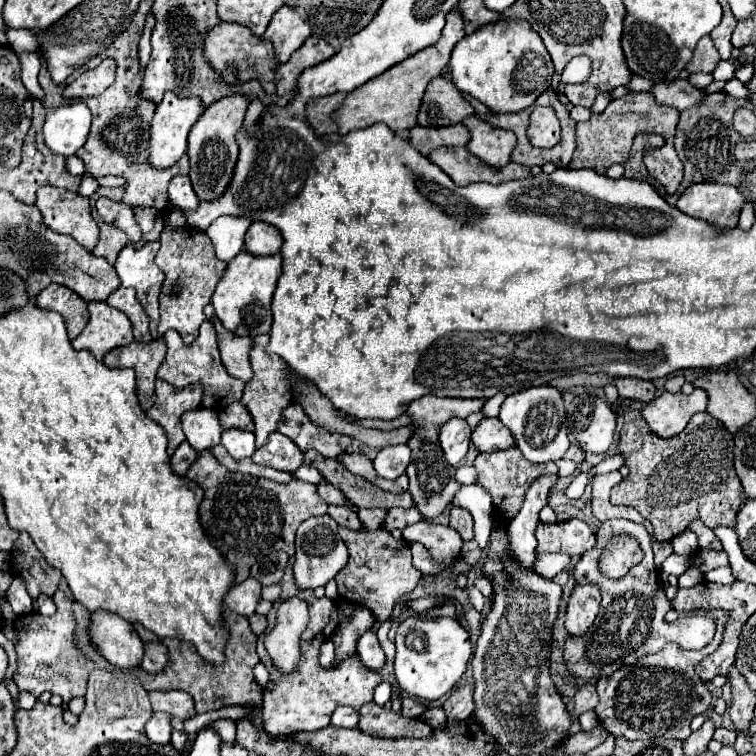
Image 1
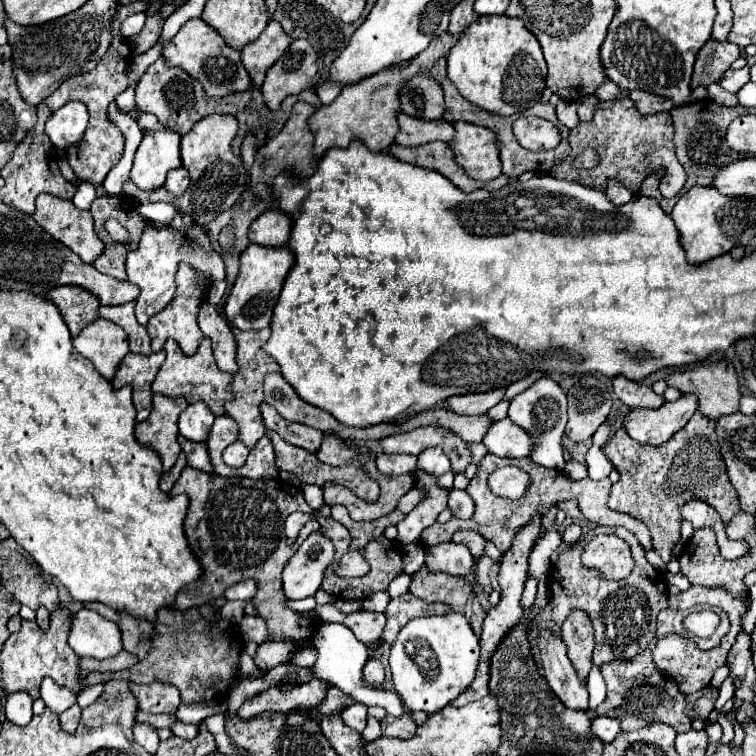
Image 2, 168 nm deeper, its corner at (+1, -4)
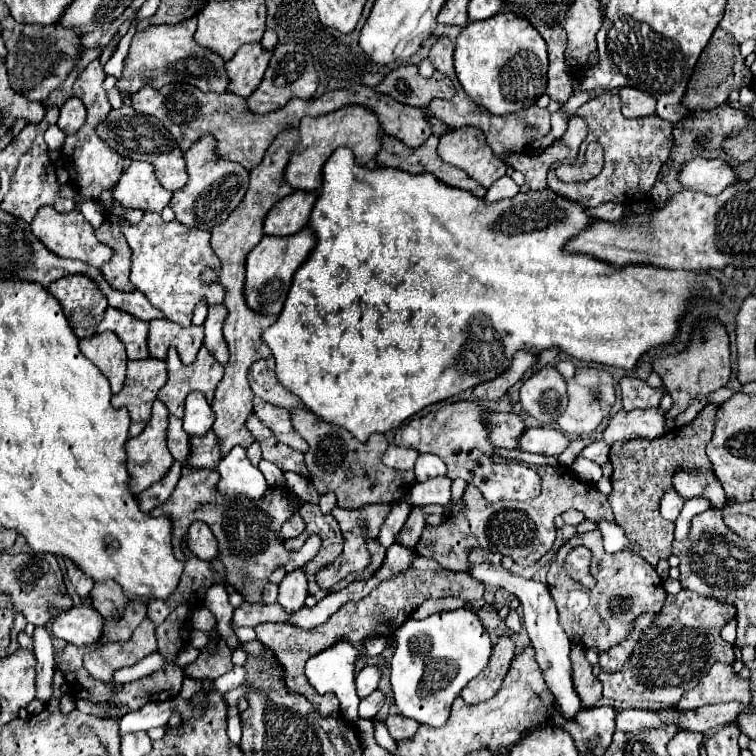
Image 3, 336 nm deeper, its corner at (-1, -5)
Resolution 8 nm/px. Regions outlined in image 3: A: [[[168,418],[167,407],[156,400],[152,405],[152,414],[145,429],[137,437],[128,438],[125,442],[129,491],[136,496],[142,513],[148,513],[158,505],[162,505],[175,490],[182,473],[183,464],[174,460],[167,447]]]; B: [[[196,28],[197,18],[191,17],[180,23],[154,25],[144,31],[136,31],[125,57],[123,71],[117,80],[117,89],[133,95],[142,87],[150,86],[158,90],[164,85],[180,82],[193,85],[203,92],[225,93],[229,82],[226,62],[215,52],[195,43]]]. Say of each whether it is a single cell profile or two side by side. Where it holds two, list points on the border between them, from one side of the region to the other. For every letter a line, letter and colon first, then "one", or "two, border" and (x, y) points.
A: two, border (174, 460), (158, 480), (144, 488), (136, 496)
B: one

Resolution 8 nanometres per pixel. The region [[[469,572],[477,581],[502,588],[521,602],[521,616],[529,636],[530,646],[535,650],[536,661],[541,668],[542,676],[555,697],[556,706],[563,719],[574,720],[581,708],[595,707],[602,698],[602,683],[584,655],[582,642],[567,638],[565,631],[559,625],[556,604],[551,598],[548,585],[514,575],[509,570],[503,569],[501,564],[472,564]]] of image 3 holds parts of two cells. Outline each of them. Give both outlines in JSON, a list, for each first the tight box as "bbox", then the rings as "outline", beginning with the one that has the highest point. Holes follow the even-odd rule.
[{"bbox":[469,564,582,721],"outline":[[[472,564],[469,572],[477,581],[502,588],[519,599],[522,608],[521,616],[526,633],[529,636],[530,646],[535,650],[536,661],[541,668],[546,685],[555,697],[559,714],[567,721],[574,720],[582,706],[579,695],[575,693],[575,688],[573,688],[571,677],[570,652],[573,640],[567,638],[565,631],[559,625],[556,604],[551,598],[548,585],[543,584],[541,581],[514,575],[509,570],[503,569],[501,564]]]},{"bbox":[570,640,602,709],"outline":[[[574,640],[570,652],[572,684],[583,709],[592,709],[602,698],[602,683],[584,655],[582,642]]]}]

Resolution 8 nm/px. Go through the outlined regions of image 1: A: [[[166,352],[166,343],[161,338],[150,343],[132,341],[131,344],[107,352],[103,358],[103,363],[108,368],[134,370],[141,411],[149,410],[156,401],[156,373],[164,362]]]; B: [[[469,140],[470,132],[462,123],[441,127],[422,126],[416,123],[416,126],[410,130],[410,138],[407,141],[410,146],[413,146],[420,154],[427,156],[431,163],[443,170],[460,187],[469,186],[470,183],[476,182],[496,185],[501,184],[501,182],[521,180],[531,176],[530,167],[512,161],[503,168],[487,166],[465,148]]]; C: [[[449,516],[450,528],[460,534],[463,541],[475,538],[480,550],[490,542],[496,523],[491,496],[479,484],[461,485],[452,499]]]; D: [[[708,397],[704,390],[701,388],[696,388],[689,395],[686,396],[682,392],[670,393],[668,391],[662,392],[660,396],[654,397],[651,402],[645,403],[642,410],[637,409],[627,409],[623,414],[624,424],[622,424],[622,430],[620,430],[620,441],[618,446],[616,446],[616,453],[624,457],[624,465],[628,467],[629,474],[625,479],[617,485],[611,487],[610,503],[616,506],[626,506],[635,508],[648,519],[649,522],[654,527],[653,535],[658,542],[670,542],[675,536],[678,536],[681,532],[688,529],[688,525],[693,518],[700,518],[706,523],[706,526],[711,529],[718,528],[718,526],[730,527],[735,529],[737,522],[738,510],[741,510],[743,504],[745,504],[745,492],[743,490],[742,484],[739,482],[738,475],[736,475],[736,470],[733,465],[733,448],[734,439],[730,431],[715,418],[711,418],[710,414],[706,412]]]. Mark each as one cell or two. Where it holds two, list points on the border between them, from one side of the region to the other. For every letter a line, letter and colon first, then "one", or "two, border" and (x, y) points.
A: one
B: two, border (464, 147), (440, 146), (432, 149), (427, 155)
C: two, border (452, 505), (457, 505), (469, 513), (475, 537)
D: two, border (640, 411), (641, 418), (649, 429), (665, 438), (683, 430), (698, 411), (705, 411)

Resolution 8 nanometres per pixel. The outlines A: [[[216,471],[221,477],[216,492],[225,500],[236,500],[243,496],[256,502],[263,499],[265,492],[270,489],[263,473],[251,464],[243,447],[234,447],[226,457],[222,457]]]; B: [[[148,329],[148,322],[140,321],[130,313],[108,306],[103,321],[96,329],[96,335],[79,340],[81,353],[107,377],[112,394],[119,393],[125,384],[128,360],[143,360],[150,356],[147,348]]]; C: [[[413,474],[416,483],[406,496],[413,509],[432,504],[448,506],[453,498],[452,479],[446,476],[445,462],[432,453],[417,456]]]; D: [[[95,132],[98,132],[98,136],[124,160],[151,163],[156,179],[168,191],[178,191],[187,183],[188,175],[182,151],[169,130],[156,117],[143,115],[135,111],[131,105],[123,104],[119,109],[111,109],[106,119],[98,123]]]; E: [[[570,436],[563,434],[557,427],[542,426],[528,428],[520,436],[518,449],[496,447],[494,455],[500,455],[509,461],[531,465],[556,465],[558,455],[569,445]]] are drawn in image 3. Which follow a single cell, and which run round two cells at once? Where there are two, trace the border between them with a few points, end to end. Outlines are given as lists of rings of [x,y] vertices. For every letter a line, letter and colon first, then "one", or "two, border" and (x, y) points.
A: one
B: two, border (96, 334), (98, 332), (111, 331), (122, 342), (128, 359)
C: two, border (445, 476), (437, 476), (416, 482)
D: one
E: two, border (520, 450), (537, 452), (547, 456), (557, 455)

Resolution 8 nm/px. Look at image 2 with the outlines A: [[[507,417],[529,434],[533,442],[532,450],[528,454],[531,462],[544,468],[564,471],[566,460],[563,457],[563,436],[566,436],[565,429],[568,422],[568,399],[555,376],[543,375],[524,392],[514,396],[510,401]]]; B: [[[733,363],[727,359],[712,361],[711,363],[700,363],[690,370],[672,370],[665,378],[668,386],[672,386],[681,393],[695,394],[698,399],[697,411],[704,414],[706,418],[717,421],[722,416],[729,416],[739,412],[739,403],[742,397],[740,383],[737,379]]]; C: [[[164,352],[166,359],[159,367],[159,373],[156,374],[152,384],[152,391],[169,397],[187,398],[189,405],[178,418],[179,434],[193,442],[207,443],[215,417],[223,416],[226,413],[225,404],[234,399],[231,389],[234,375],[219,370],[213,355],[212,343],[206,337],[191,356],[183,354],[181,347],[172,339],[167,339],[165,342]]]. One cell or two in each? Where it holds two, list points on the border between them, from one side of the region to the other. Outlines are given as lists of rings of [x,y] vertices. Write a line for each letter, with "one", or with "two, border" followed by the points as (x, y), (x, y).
A: one
B: one
C: two, border (189, 404), (202, 401), (215, 416)

